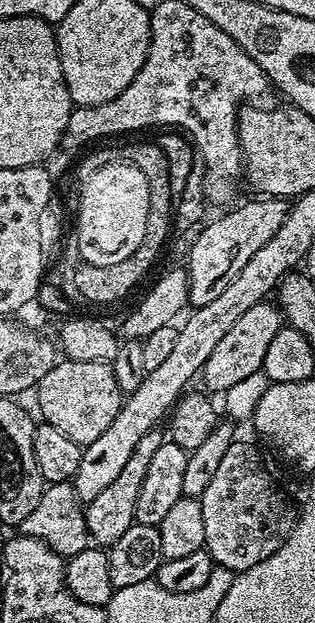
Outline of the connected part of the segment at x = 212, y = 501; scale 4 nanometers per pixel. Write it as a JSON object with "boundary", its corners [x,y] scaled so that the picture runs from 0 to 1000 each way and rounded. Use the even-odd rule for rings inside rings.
{"boundary":[[[743,706],[721,719],[657,790],[632,801],[644,815],[644,860],[651,881],[686,907],[743,918],[775,918],[848,899],[930,851],[937,819],[917,814],[905,793],[867,775],[841,756],[829,735],[803,716]]]}

